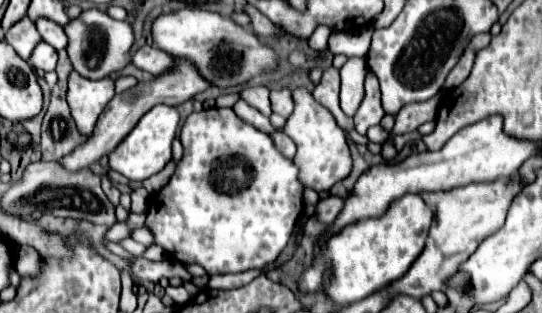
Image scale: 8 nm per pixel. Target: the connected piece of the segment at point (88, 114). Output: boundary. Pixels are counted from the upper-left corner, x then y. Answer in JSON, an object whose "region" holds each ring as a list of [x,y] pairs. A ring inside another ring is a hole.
{"region":[[[76,70],[68,76],[68,104],[72,110],[72,118],[82,134],[90,136],[94,124],[108,102],[114,98],[114,80],[88,80],[82,78]]]}

